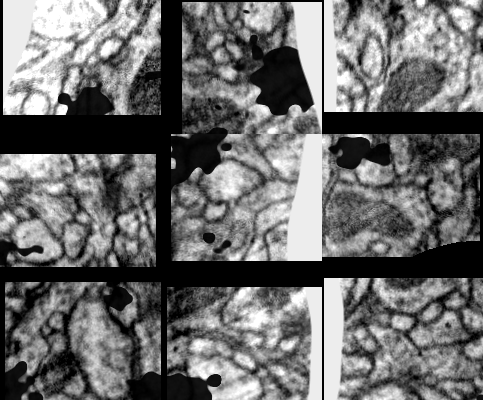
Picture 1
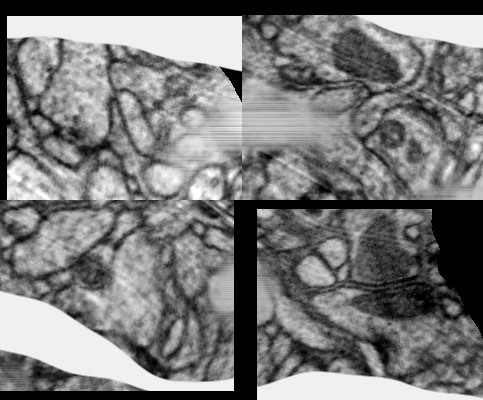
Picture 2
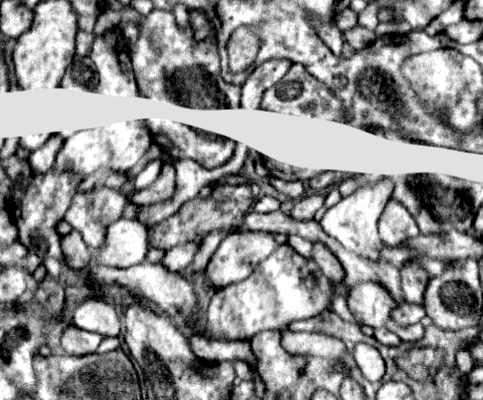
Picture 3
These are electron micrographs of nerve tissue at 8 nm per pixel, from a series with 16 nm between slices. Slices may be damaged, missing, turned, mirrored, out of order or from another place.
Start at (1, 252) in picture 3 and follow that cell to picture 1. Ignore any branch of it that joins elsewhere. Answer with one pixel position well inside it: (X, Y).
(123, 248)

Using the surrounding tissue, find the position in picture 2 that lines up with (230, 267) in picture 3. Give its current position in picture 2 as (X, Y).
(46, 49)

